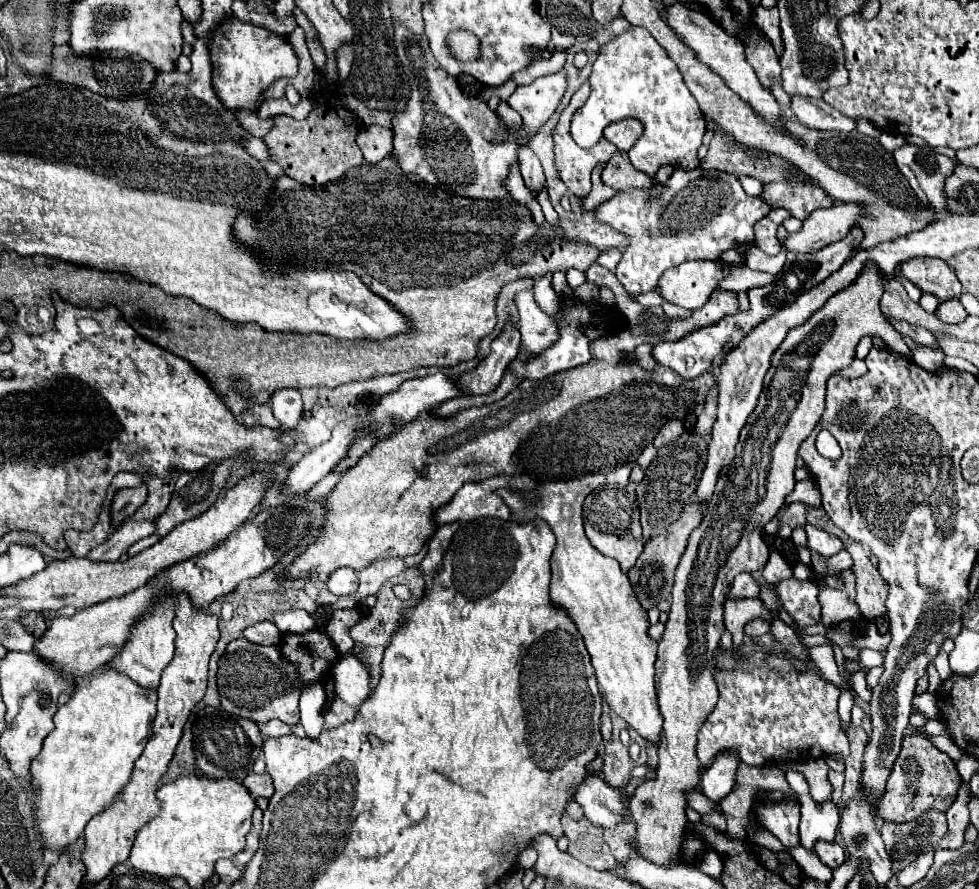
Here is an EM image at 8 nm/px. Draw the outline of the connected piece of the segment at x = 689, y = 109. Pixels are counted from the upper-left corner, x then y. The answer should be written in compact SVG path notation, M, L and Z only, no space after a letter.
M630 27L626 33L602 45L592 67L590 87L592 91L586 103L572 119L572 137L580 147L594 147L610 123L638 119L644 133L630 151L632 165L638 171L654 177L662 165L688 170L699 166L697 153L706 133L706 119L684 85L676 63L670 61L650 31L644 27Z

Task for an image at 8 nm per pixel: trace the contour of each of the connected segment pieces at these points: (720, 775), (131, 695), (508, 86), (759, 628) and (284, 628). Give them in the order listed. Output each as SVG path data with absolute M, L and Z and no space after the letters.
M722 749L716 755L716 761L712 763L710 769L702 773L702 793L710 801L722 801L728 793L734 791L734 775L740 767L742 759L738 751Z
M108 665L100 667L88 679L78 683L70 695L70 701L58 707L54 715L56 727L44 739L44 747L32 759L30 767L34 785L40 789L40 793L34 799L34 815L36 815L34 829L40 835L46 849L58 853L64 851L66 845L74 843L80 837L86 823L114 801L114 795L118 795L118 791L126 785L126 781L130 781L134 761L140 757L150 737L154 715L156 715L156 689L150 691L148 687L138 687L138 683L134 683L128 675L122 675L122 671Z
M508 79L504 85L498 85L498 87L484 87L478 97L480 97L482 101L488 101L490 97L498 97L500 101L508 101L508 97L514 93L514 89L516 89L516 83L514 83L512 79Z
M756 618L756 619L750 621L744 627L745 635L752 639L756 639L759 636L767 633L768 631L770 631L769 623L764 621L761 618Z
M302 609L274 613L272 619L274 619L274 625L282 633L306 633L306 631L310 631L310 629L316 627L316 621L312 619L312 615L308 615Z

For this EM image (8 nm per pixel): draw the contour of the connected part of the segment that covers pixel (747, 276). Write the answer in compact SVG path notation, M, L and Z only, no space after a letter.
M746 265L742 267L734 267L730 271L730 275L718 285L718 289L724 289L724 291L748 291L752 287L758 287L758 285L766 285L770 283L774 277L770 273L760 273L760 271L752 271L748 269Z

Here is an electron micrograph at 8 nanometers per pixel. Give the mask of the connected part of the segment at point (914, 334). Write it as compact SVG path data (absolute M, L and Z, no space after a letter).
M898 321L894 323L896 327L902 327L902 333L908 333L912 339L918 344L932 347L933 349L939 349L937 344L937 335L932 331L923 327L914 327L914 325L908 325L904 321Z

